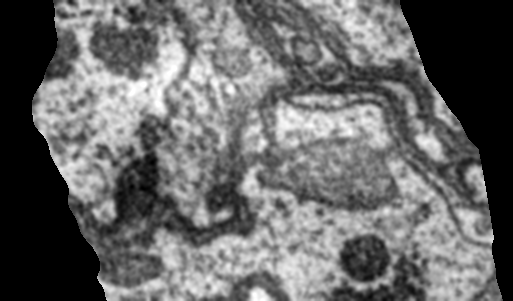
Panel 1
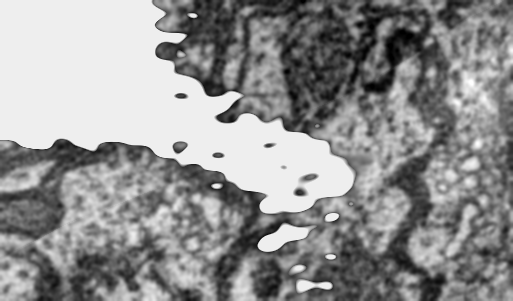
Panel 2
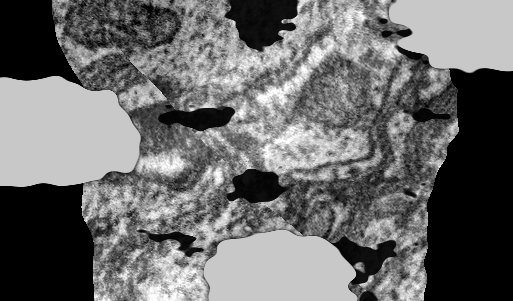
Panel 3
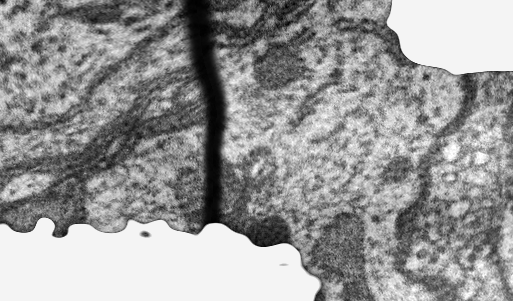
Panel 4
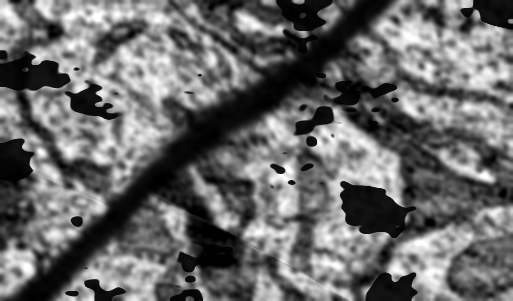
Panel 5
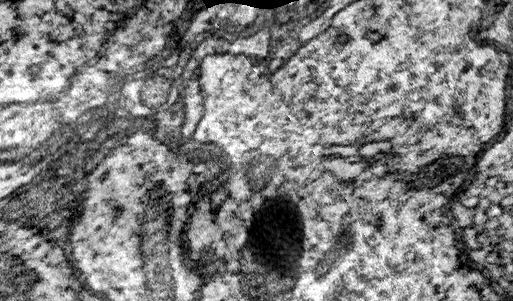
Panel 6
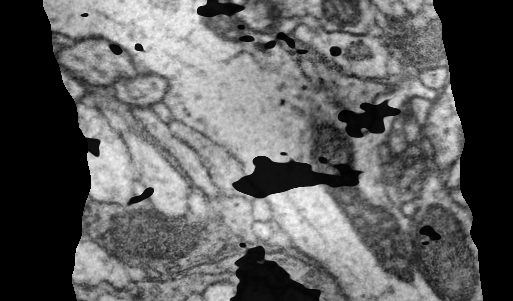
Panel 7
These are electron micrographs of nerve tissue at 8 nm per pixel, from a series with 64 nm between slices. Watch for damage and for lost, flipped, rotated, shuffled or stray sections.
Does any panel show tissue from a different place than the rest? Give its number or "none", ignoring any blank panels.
7

